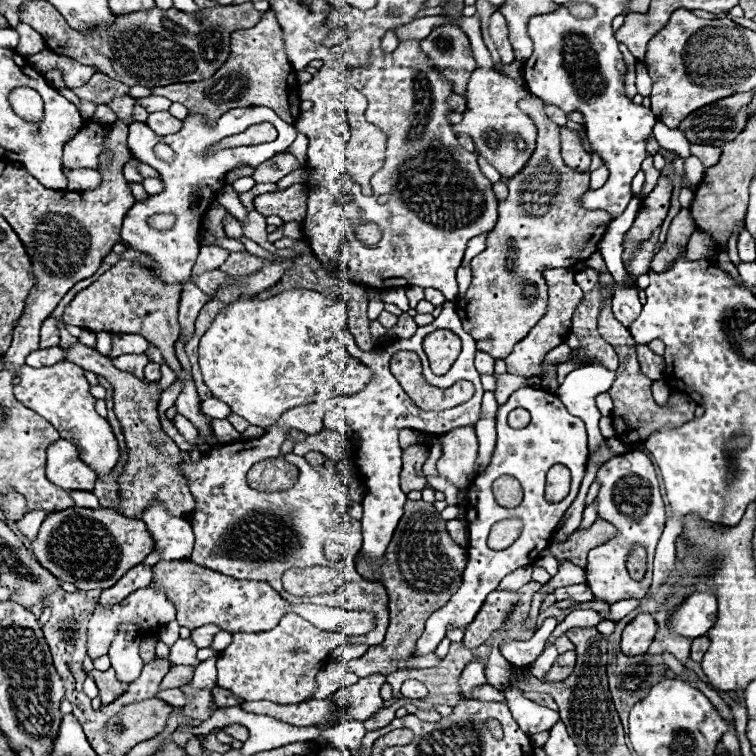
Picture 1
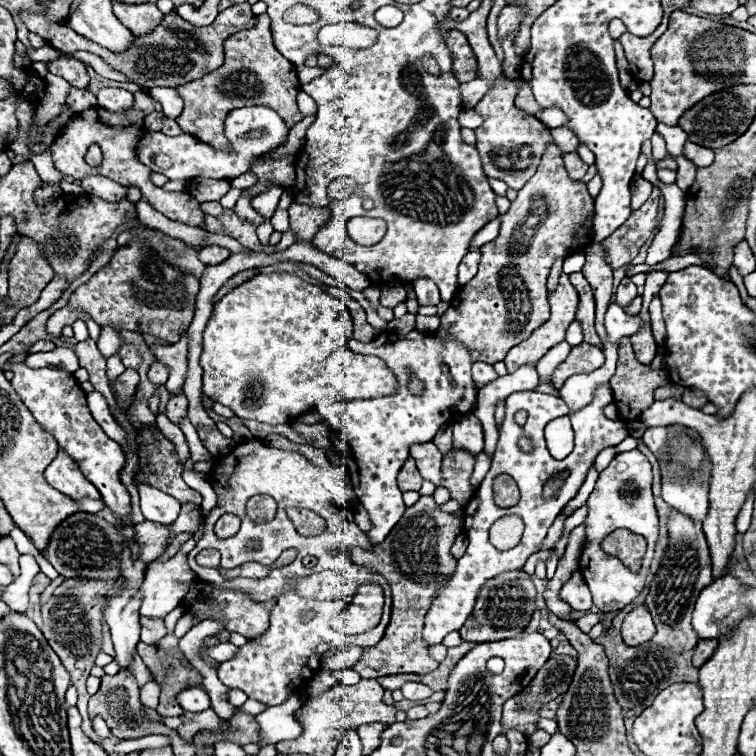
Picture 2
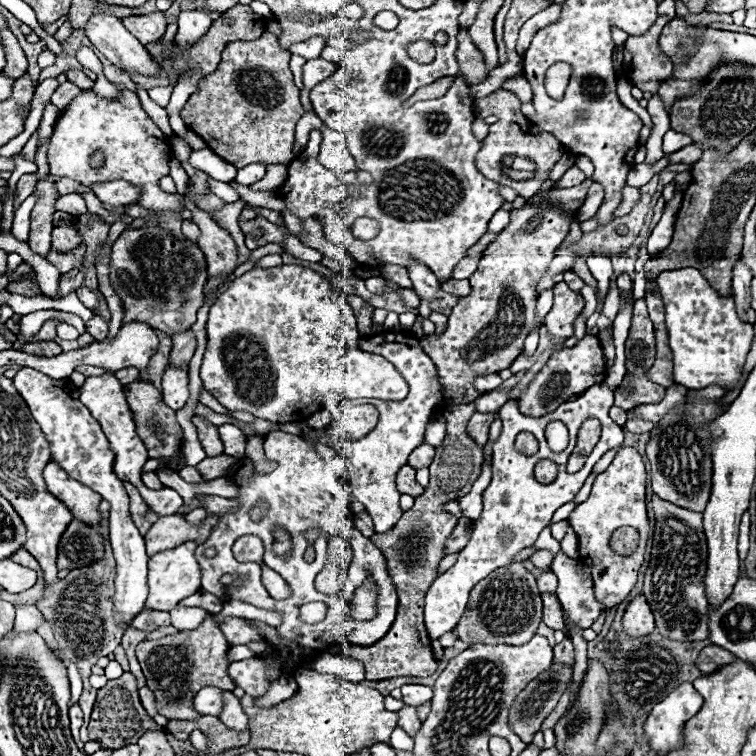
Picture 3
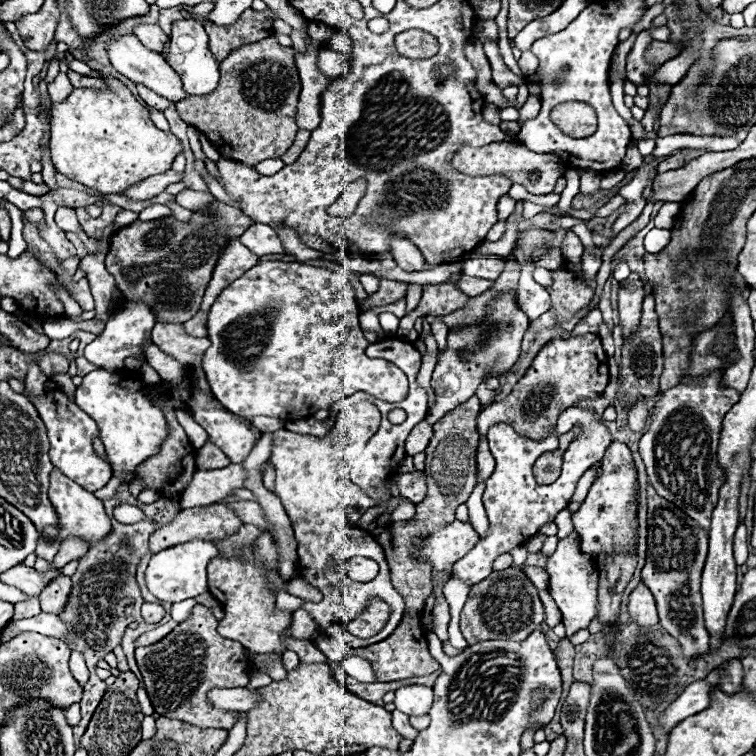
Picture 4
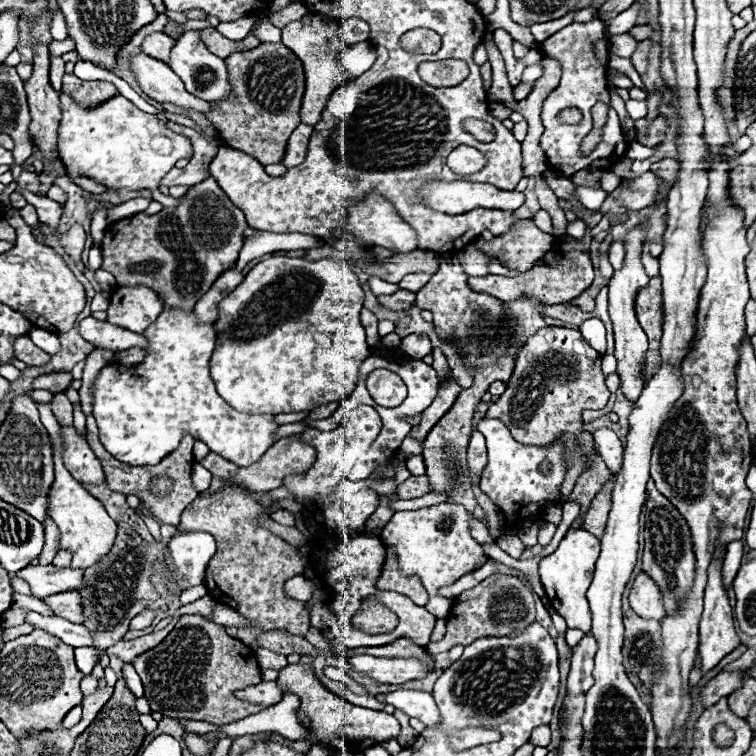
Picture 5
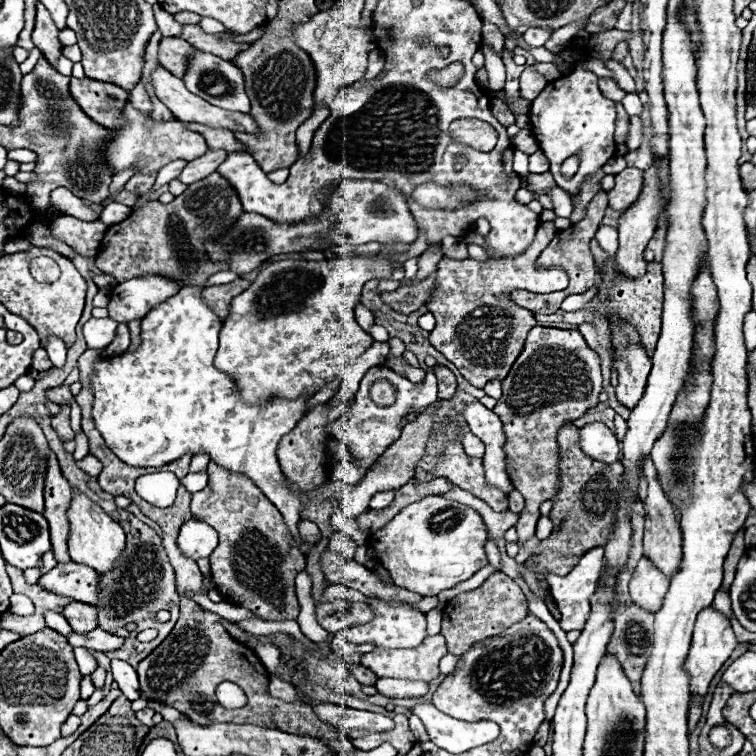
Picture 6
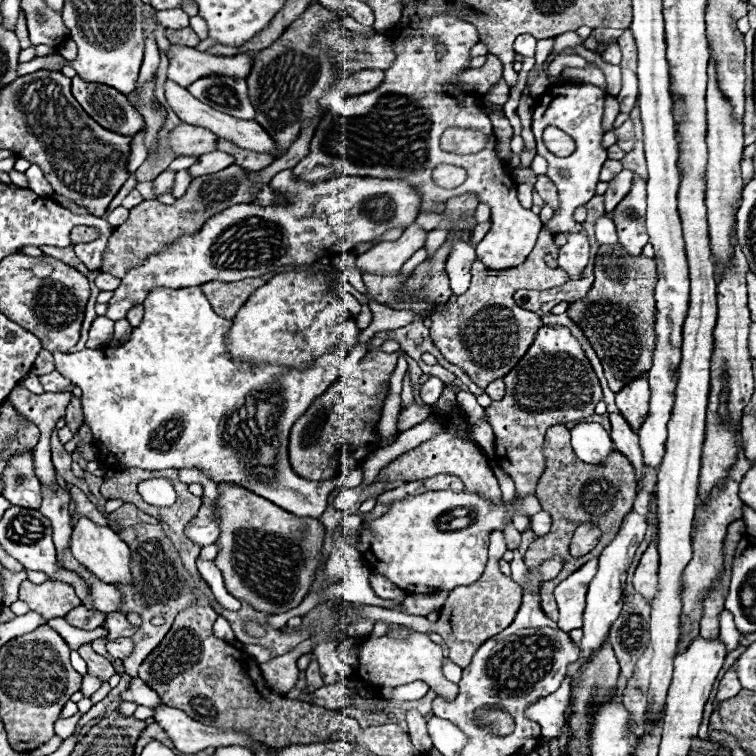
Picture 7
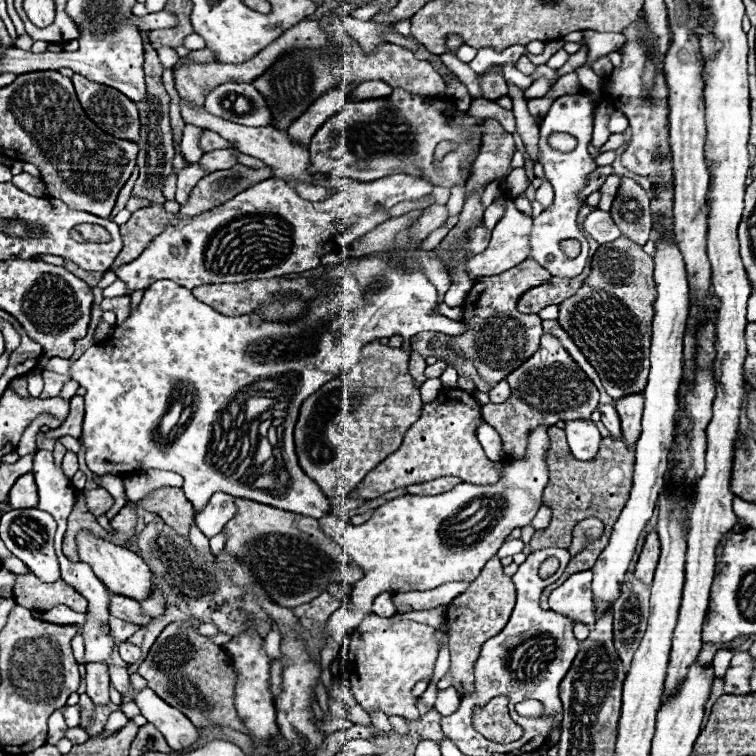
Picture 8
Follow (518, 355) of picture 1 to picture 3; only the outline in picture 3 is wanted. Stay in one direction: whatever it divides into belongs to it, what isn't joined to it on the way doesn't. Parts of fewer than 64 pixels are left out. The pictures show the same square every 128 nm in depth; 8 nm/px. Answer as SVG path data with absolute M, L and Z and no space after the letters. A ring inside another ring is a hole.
M554 296L554 306L548 312L546 328L554 338L570 338L574 334L574 320L584 310L582 296Z

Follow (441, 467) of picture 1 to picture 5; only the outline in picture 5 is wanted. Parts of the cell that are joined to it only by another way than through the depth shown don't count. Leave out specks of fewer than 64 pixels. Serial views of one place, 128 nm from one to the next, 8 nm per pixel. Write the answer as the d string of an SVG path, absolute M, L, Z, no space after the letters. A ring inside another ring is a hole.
M546 326L540 328L536 334L532 334L520 348L514 372L506 384L506 392L490 406L486 412L488 418L498 418L502 420L516 442L522 442L524 446L550 446L550 442L556 442L558 438L566 438L566 476L562 482L562 490L558 492L558 500L566 500L574 488L576 478L580 472L588 468L587 456L574 444L578 434L584 431L582 421L582 410L600 410L606 406L610 398L610 390L604 384L604 376L600 370L600 360L602 356L588 346L588 342L582 338L578 330L570 328L556 328L556 326Z

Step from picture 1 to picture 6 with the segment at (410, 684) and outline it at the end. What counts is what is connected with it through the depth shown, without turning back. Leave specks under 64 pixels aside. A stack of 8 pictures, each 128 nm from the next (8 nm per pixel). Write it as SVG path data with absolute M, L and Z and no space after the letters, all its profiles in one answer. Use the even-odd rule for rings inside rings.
M420 704L412 712L424 722L430 740L438 748L453 754L492 742L500 735L499 726L492 721L458 722L436 710L432 704Z

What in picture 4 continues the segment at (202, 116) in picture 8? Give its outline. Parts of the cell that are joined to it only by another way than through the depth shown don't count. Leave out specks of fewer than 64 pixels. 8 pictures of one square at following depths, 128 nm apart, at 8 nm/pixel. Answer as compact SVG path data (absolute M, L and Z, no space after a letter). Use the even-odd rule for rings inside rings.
M124 36L120 40L112 40L108 42L108 56L110 56L110 62L112 66L124 74L128 80L136 82L136 84L144 84L146 88L154 90L156 94L168 98L170 102L180 102L184 98L188 98L190 94L186 94L182 90L182 80L178 78L178 74L170 68L170 64L166 62L166 58L158 52L152 52L148 48L144 48L140 44L140 40L136 36Z

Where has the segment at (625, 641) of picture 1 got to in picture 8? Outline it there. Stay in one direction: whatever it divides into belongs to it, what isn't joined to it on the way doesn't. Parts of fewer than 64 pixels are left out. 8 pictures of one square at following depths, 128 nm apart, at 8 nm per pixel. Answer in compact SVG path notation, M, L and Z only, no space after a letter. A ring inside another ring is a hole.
M652 530L652 532L646 536L644 548L642 548L640 558L638 558L638 562L636 562L636 578L642 580L644 584L652 584L658 558L660 558L660 540L658 540L658 534Z

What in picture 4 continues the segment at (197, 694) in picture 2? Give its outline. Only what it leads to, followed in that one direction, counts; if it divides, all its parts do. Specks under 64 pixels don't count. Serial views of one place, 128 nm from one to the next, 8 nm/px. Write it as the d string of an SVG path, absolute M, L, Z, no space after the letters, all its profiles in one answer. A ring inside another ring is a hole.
M216 688L208 694L210 702L218 710L232 710L232 712L248 712L250 706L258 706L258 690L250 688Z

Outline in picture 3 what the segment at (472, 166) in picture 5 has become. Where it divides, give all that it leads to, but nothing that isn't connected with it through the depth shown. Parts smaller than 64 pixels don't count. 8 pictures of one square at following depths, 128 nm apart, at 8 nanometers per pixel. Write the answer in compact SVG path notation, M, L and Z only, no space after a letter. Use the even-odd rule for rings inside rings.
M505 89L494 90L494 94L480 98L474 102L474 112L476 116L498 116L496 124L490 124L490 132L482 144L482 148L478 150L474 162L478 166L478 170L482 174L486 174L486 178L510 186L514 188L520 196L530 198L534 194L538 194L538 190L542 190L542 184L546 182L546 174L550 174L550 166L554 166L554 162L558 162L558 158L562 158L564 148L560 146L560 142L552 136L552 134L530 134L528 128L528 120L526 116L520 112L520 100L516 98L514 92ZM506 156L514 156L514 158L528 158L536 164L536 176L530 180L512 180L510 176L502 174L502 160Z

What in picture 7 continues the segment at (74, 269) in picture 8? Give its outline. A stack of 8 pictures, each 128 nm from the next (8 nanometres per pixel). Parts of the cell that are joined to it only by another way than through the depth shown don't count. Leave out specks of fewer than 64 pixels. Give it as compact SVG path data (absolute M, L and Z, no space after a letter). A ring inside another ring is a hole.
M40 248L46 256L52 256L52 258L56 258L56 260L60 260L60 262L64 262L64 264L68 264L68 266L72 266L72 268L76 268L78 272L82 272L84 276L88 276L88 272L90 270L86 270L86 266L82 266L82 262L78 262L78 258L76 258L76 254L72 254L70 250L58 250L58 248Z

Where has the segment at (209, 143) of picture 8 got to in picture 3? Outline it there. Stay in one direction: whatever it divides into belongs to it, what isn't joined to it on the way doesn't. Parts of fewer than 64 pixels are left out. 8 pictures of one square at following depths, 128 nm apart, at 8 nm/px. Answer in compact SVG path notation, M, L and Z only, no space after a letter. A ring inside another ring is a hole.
M122 84L116 86L120 90L120 96L112 100L94 94L94 90L82 90L82 94L78 94L78 98L74 98L74 102L70 102L70 106L66 106L66 110L58 116L48 146L50 172L54 176L72 178L84 186L128 180L142 188L140 206L160 214L176 212L178 208L182 208L182 202L176 200L178 194L166 194L158 186L160 178L168 176L170 138L166 138L148 118L148 114L140 106L136 92L128 90ZM98 150L104 152L104 166L92 168L90 158Z

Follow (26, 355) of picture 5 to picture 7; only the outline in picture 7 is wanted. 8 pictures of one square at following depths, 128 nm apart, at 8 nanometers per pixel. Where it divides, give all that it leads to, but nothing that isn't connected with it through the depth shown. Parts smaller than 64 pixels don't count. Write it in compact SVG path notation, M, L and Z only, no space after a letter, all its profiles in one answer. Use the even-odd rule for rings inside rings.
M42 350L42 352L38 354L38 358L36 358L36 364L34 364L32 372L38 374L38 376L42 376L42 374L48 374L48 372L52 372L52 370L54 370L54 356L52 356L52 352Z

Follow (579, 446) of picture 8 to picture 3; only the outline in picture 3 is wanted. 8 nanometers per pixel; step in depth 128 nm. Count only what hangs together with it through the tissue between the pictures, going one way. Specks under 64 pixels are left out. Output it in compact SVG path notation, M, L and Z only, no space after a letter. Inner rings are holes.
M622 446L616 452L612 464L602 474L596 476L588 500L578 504L568 516L568 522L578 534L580 558L584 564L592 568L596 598L604 604L604 608L618 606L630 594L632 586L636 584L636 576L644 560L644 548L646 548L646 538L648 538L644 488L646 488L646 470L644 470L642 456L634 448ZM622 526L632 526L640 534L640 544L632 556L620 556L610 548L610 534ZM584 548L586 548L586 558L584 558Z

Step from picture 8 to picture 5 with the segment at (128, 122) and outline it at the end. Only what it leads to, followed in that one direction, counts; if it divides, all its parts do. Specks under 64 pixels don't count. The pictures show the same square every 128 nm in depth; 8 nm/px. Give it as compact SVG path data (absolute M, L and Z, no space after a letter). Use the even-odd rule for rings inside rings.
M64 74L62 92L70 94L70 98L74 98L74 102L80 102L80 106L98 106L98 102L106 102L118 94L116 86L110 82L84 82L74 74Z

